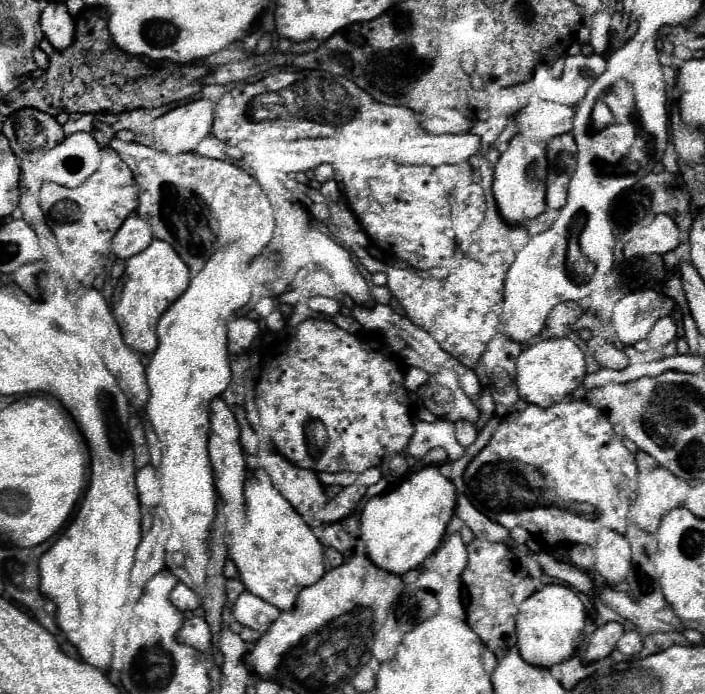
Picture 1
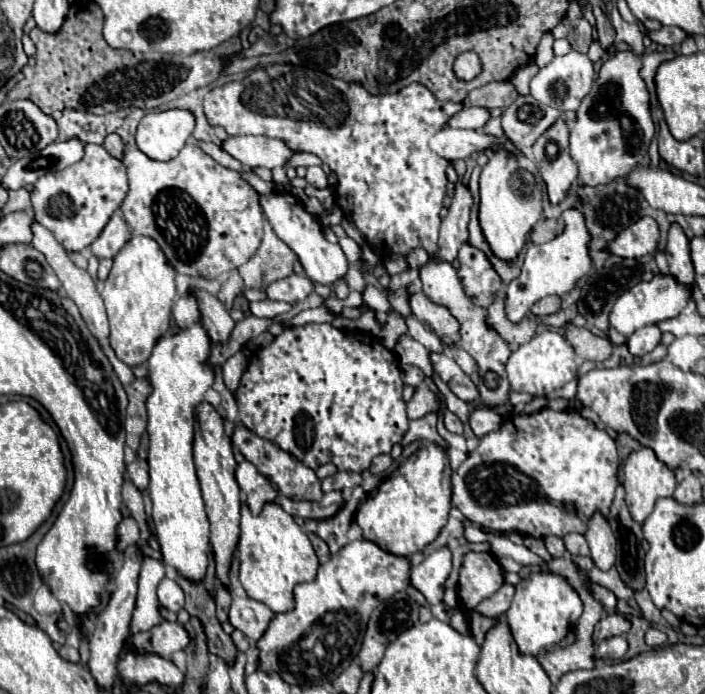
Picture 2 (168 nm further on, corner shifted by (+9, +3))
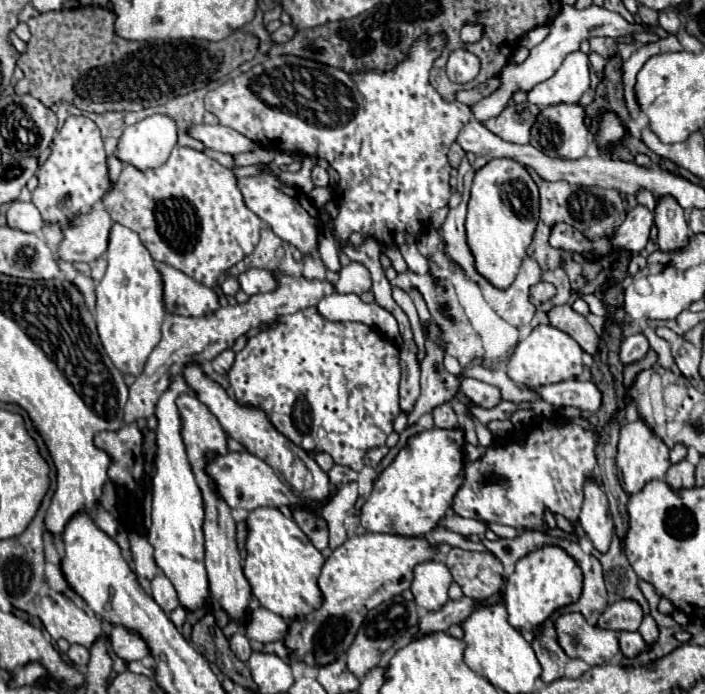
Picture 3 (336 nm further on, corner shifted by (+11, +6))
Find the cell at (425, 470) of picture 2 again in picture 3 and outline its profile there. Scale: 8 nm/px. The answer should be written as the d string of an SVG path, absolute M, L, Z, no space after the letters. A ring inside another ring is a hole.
M425 430L409 438L389 468L373 484L373 492L361 508L361 526L367 532L399 534L407 538L427 536L445 516L463 480L463 430Z

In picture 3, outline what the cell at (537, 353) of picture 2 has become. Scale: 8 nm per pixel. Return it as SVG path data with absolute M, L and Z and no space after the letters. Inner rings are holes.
M537 326L525 340L521 340L515 346L513 354L509 356L505 364L505 370L513 382L529 386L529 388L537 388L545 384L555 384L561 380L577 378L583 370L581 358L583 358L583 350L571 336L567 336L565 332L553 326Z

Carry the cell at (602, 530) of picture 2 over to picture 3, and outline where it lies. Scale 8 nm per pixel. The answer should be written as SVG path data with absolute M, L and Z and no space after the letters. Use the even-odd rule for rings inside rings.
M585 484L585 502L579 514L579 524L593 542L593 546L605 554L613 540L613 520L609 514L609 502L599 484Z

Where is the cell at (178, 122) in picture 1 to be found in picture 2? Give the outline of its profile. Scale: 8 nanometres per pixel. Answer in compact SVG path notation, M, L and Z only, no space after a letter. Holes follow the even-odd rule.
M183 109L147 113L137 127L135 143L149 159L169 161L183 149L193 127L195 117Z

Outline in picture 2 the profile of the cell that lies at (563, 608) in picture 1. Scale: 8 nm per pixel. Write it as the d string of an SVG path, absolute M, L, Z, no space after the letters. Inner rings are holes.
M537 571L515 585L515 595L505 617L519 645L519 651L537 655L539 649L555 645L561 639L565 639L569 627L579 619L581 613L583 613L583 603L565 577L551 571Z

